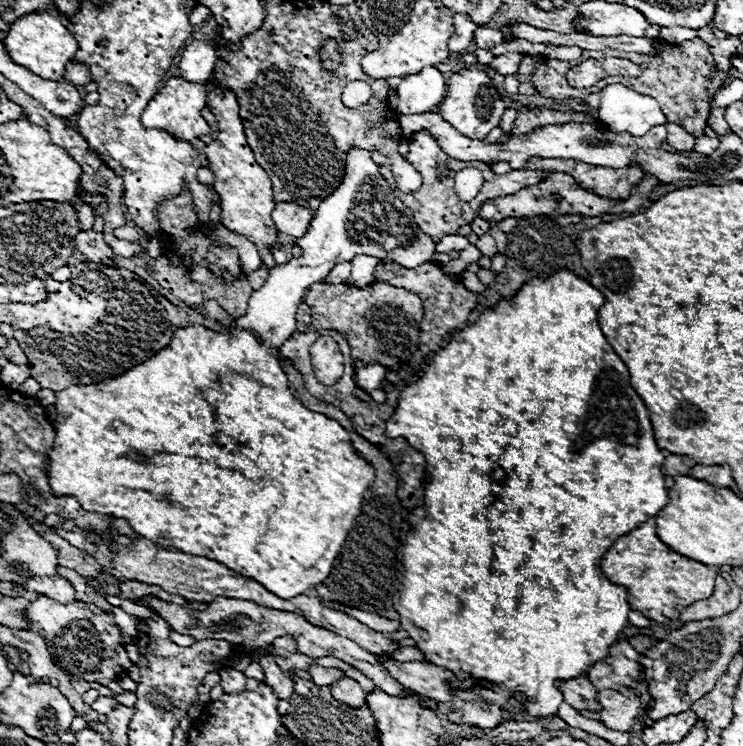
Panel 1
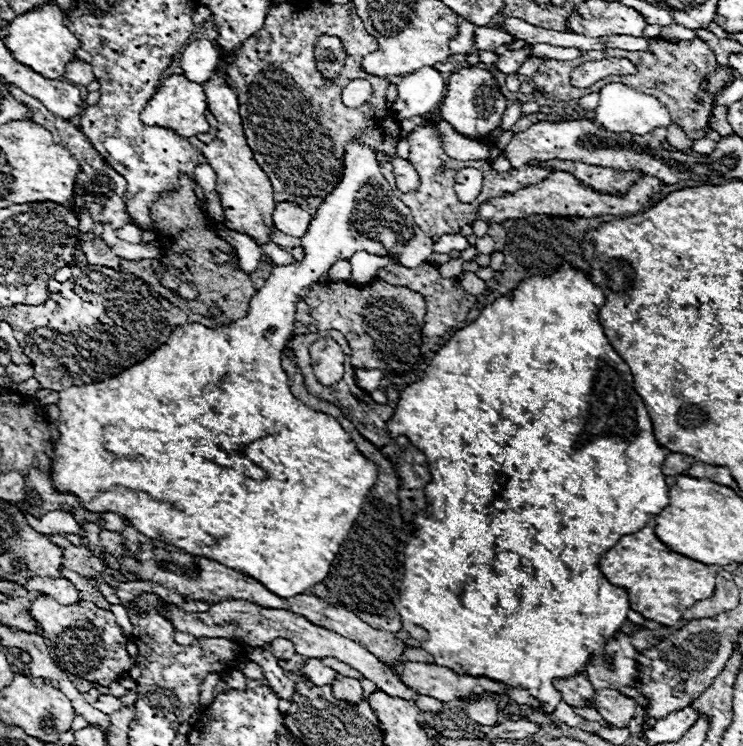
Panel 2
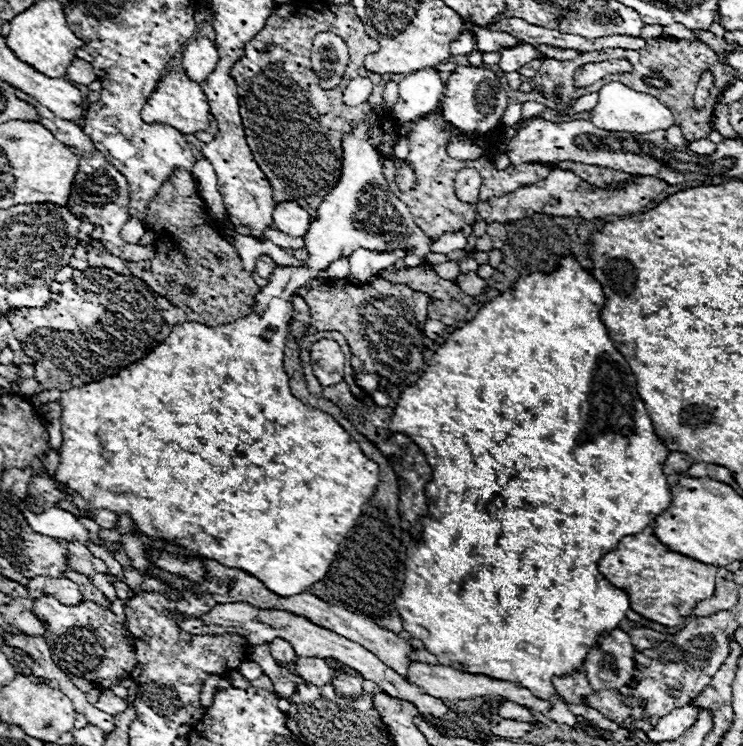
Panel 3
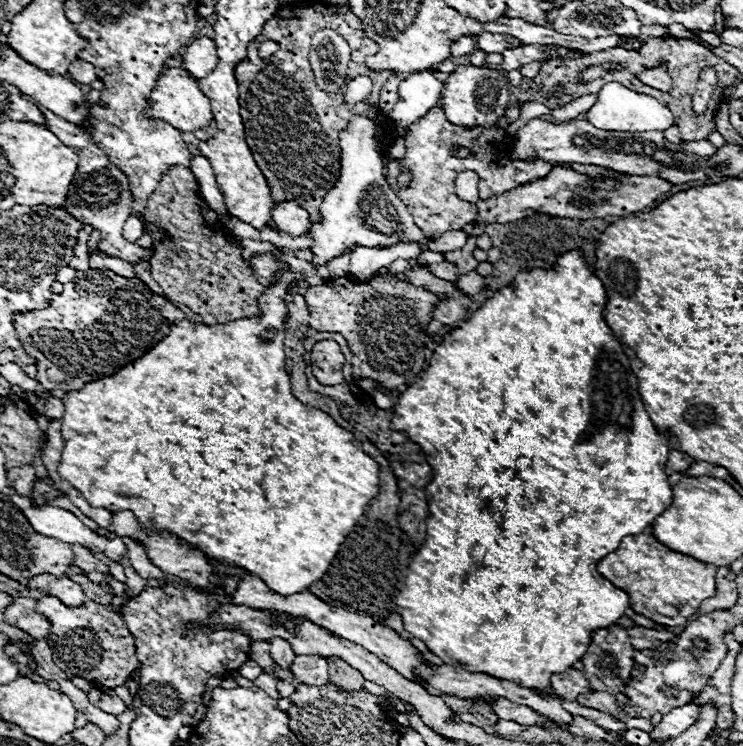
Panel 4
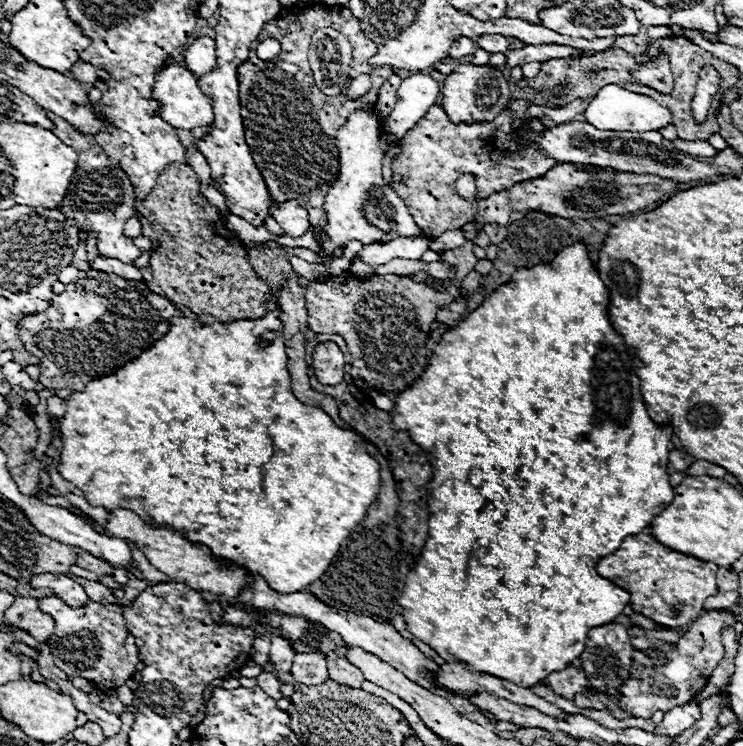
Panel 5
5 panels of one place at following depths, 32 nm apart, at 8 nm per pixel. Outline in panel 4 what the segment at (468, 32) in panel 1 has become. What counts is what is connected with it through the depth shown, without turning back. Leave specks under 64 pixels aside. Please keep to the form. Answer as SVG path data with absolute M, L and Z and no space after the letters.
M460 36L456 42L452 42L452 48L450 48L450 54L452 56L466 56L466 54L472 54L476 50L476 42L472 36Z

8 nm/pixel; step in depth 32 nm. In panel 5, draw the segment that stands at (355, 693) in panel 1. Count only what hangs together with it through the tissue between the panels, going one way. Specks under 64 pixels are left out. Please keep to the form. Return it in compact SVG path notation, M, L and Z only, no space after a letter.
M328 654L326 656L328 662L328 672L330 672L330 680L334 680L340 686L348 686L348 688L360 688L364 682L364 674L352 666L344 656L340 654Z

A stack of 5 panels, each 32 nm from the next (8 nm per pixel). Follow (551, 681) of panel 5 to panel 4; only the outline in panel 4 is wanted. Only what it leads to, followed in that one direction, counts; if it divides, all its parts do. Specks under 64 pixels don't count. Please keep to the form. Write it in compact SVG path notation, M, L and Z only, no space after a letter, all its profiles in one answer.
M574 668L564 672L564 674L554 674L552 676L552 688L560 698L564 698L568 702L576 702L580 694L592 692L590 682L584 678L584 672L574 670Z

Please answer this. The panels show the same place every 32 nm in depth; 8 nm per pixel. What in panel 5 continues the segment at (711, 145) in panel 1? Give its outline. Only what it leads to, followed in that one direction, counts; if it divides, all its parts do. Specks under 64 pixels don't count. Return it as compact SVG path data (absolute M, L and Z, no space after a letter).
M678 140L674 142L674 146L678 150L684 150L684 154L692 154L692 156L714 156L716 154L716 148L710 146L706 140Z

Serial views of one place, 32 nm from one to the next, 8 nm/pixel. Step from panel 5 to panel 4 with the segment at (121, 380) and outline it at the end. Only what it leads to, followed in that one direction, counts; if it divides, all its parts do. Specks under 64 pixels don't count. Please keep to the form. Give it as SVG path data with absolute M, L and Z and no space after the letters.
M292 268L278 270L274 282L266 286L264 294L258 298L258 306L260 306L258 316L234 320L230 324L216 324L216 326L206 326L194 320L174 322L168 338L160 340L160 344L154 346L148 354L144 354L140 362L132 362L124 370L118 370L118 374L114 376L102 378L98 382L88 382L88 386L80 390L66 392L62 396L64 450L58 466L60 480L70 482L92 508L106 508L110 512L130 510L140 522L140 526L144 526L144 530L174 534L182 538L184 544L192 548L200 548L206 556L218 560L220 564L244 568L252 576L262 578L270 590L276 590L276 594L286 594L286 596L304 592L308 586L312 586L316 580L320 580L326 574L328 566L332 564L334 556L340 550L340 544L346 540L350 530L356 526L358 518L364 514L364 506L378 494L378 484L380 484L378 464L368 454L362 452L360 442L342 426L338 426L326 412L306 406L292 396L290 376L284 370L284 360L286 360L284 318L288 314L288 308L284 306L284 298L290 286L300 286L304 280L306 276Z

